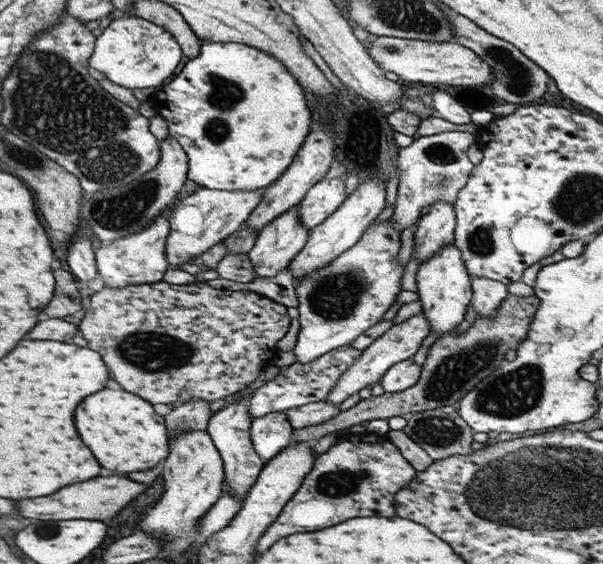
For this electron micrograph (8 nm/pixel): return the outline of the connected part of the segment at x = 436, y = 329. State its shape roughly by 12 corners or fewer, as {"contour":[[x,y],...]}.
{"contour":[[456,245],[415,273],[430,335],[454,332],[471,285]]}

